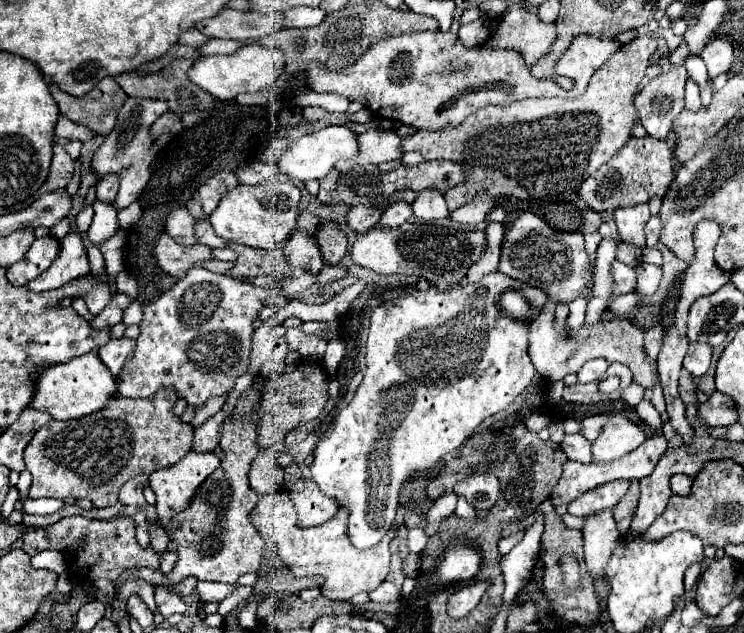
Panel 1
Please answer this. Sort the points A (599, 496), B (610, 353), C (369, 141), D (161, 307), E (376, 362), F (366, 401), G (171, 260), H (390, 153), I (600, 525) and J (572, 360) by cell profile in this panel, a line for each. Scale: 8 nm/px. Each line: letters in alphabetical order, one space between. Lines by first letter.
A
B J
C H
D
E F
G
I

